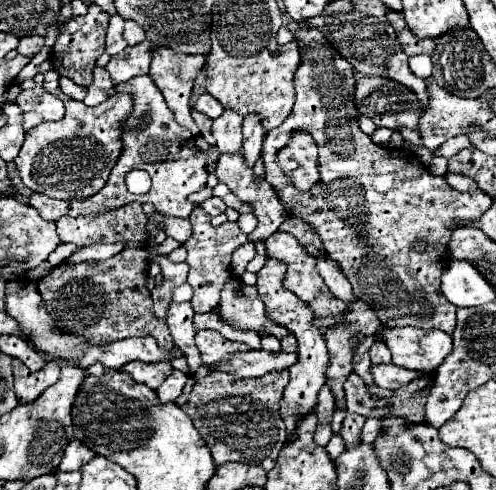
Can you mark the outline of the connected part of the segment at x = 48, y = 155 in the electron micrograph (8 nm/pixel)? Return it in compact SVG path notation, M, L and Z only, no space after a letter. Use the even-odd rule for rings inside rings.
M58 72L44 74L44 88L60 98L66 106L66 116L60 122L46 122L26 132L20 154L14 164L22 176L22 182L48 198L72 200L96 194L108 180L110 170L120 156L120 122L132 110L132 98L114 94L96 108L88 108L78 100L68 98L58 86Z

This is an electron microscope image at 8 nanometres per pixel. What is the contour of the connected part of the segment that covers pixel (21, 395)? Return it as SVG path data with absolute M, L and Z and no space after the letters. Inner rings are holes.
M18 358L12 360L14 368L14 388L20 402L32 402L36 400L48 386L52 386L58 380L60 366L56 360L50 360L44 364L42 370L32 372L26 364L22 364Z

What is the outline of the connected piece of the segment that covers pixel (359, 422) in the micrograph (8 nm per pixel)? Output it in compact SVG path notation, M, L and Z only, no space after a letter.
M352 412L346 414L344 422L342 422L342 438L344 438L344 444L346 448L354 448L360 444L360 432L362 432L362 426L364 426L364 416L356 416Z

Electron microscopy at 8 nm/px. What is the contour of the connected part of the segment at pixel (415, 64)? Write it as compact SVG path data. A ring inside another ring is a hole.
M424 54L412 56L410 58L410 68L412 68L412 72L416 72L416 76L428 78L432 74L432 60L430 60L430 56L424 56Z

